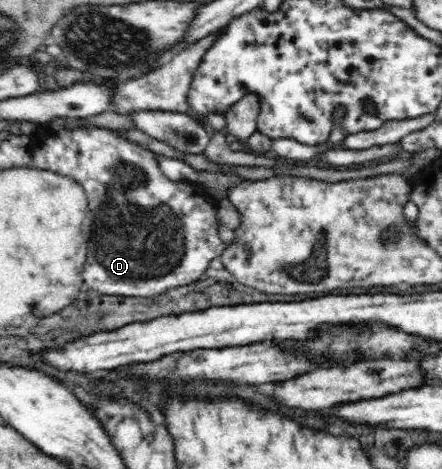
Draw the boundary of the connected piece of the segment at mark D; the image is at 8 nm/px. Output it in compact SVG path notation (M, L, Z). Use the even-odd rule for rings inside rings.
M96 127L60 130L58 133L50 135L42 143L34 144L32 159L29 165L32 165L34 168L48 170L72 178L83 187L83 190L87 195L88 211L83 223L82 236L85 236L86 244L88 245L88 259L86 259L86 261L90 261L90 263L84 265L84 273L82 273L82 275L84 275L88 287L94 291L98 291L98 293L102 293L102 295L154 297L154 295L164 293L164 291L168 291L168 289L188 285L188 283L192 283L194 279L198 279L198 277L208 269L208 264L211 263L214 258L220 257L220 254L226 249L227 244L222 242L221 236L218 234L218 228L222 222L218 218L218 203L214 198L204 189L201 189L199 185L185 180L172 181L171 179L168 179L160 169L158 158L156 158L154 152L142 148L137 142L122 138L122 136L116 134L114 130Z

